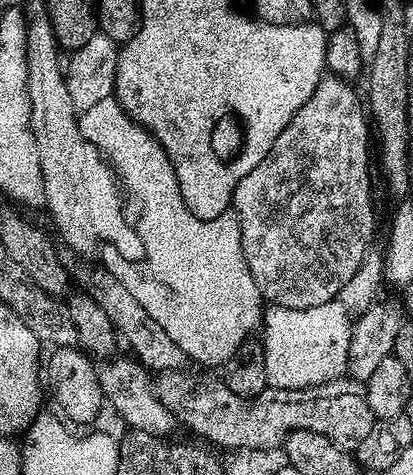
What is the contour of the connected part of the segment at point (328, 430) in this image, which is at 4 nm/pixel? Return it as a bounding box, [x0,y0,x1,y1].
[156,370,376,452]

